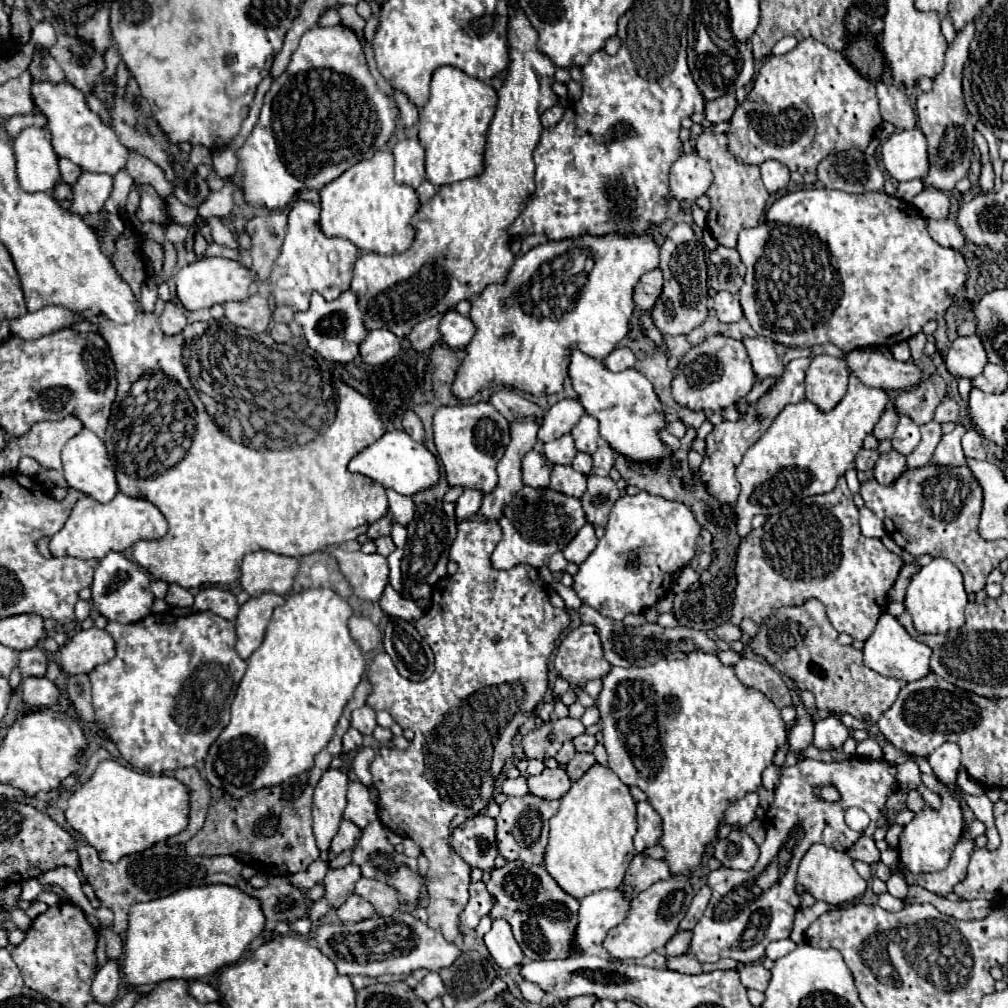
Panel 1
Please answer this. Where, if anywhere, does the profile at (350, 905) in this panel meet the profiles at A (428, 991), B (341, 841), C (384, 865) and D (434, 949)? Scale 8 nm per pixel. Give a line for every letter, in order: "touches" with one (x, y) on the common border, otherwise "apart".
A: apart
B: apart
C: apart
D: touches (356, 921)

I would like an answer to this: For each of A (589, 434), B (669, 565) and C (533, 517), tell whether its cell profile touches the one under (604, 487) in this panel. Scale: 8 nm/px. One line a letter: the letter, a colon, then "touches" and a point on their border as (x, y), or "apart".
A: apart
B: touches (610, 510)
C: touches (583, 510)

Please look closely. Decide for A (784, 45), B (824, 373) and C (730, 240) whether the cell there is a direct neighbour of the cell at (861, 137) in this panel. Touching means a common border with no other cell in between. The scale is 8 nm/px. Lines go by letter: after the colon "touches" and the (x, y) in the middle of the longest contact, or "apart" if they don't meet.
A: touches (786, 53)
B: apart
C: touches (734, 156)

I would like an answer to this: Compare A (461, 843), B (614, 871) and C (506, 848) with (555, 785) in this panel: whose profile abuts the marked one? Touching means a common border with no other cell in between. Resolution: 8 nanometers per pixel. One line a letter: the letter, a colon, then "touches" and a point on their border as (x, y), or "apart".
A: apart
B: touches (567, 791)
C: touches (543, 797)

